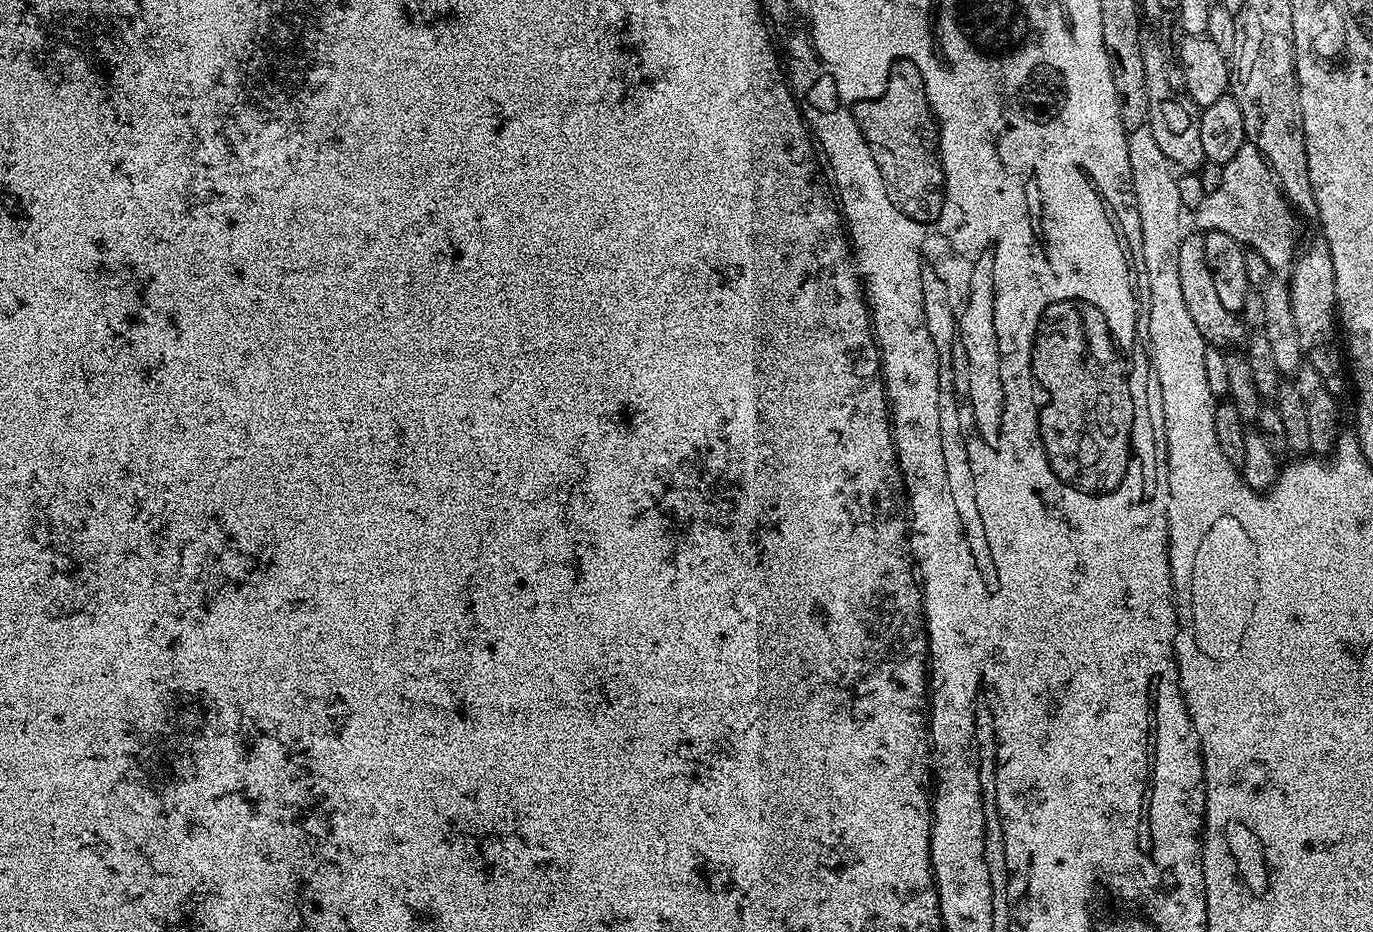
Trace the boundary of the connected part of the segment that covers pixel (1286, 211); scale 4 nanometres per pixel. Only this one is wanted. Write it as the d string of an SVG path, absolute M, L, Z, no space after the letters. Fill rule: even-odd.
M1247 142L1242 146L1242 150L1238 150L1238 154L1234 154L1234 158L1230 158L1230 162L1224 165L1222 186L1218 186L1218 190L1207 193L1200 207L1194 211L1194 217L1196 217L1197 226L1195 227L1197 229L1203 230L1205 233L1230 234L1230 238L1243 244L1245 249L1262 254L1262 258L1266 258L1266 262L1270 262L1270 266L1274 270L1291 269L1298 255L1298 249L1301 247L1299 224L1301 221L1298 219L1297 213L1288 203L1276 180L1276 175L1272 172L1272 167L1264 161L1263 154L1253 144Z

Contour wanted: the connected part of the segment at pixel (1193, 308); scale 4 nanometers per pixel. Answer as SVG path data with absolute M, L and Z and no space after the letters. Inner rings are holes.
M1185 233L1181 237L1178 254L1178 279L1181 280L1182 298L1186 301L1186 308L1194 326L1202 334L1205 343L1211 347L1229 348L1241 345L1246 338L1246 328L1243 321L1219 301L1215 290L1213 274L1210 273L1209 262L1206 260L1204 236L1201 233Z

